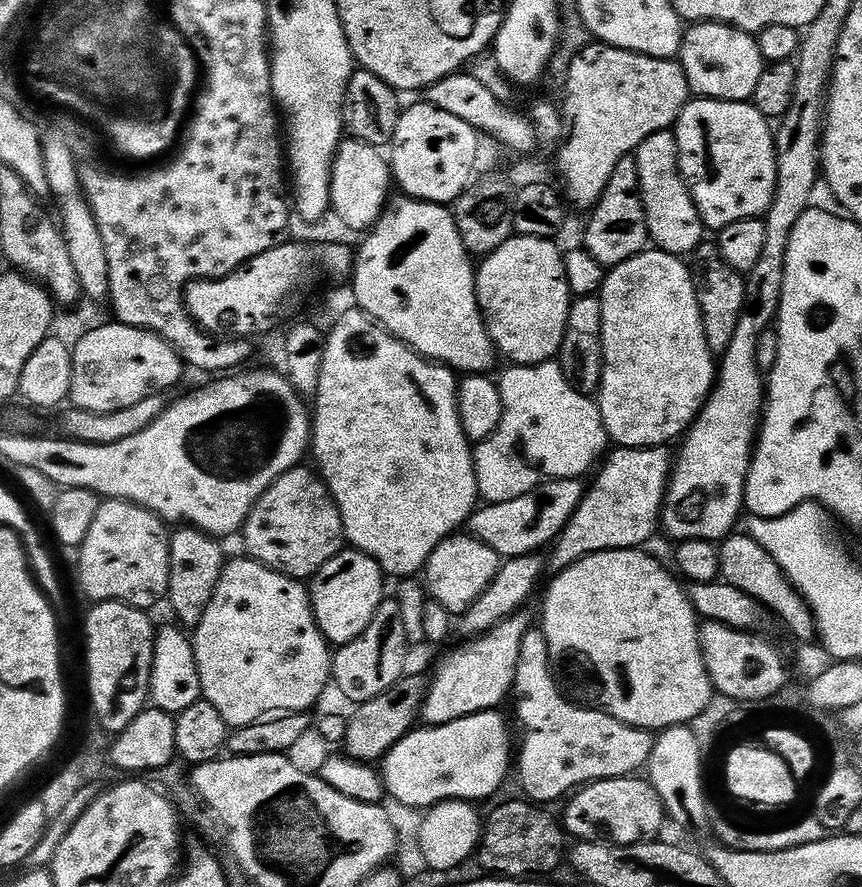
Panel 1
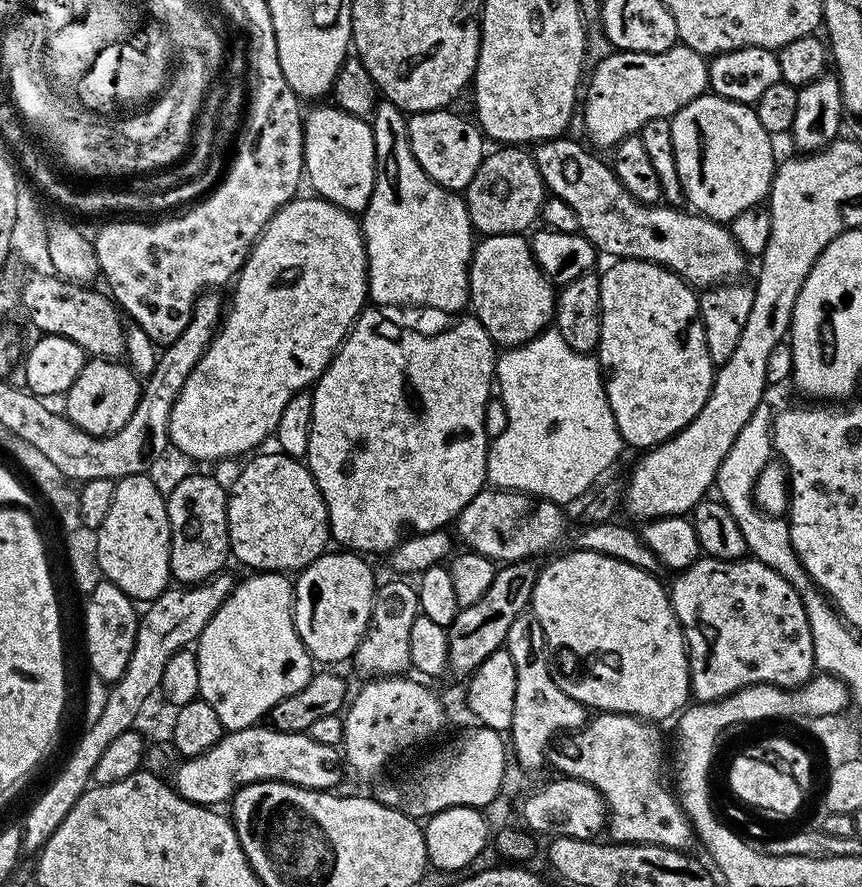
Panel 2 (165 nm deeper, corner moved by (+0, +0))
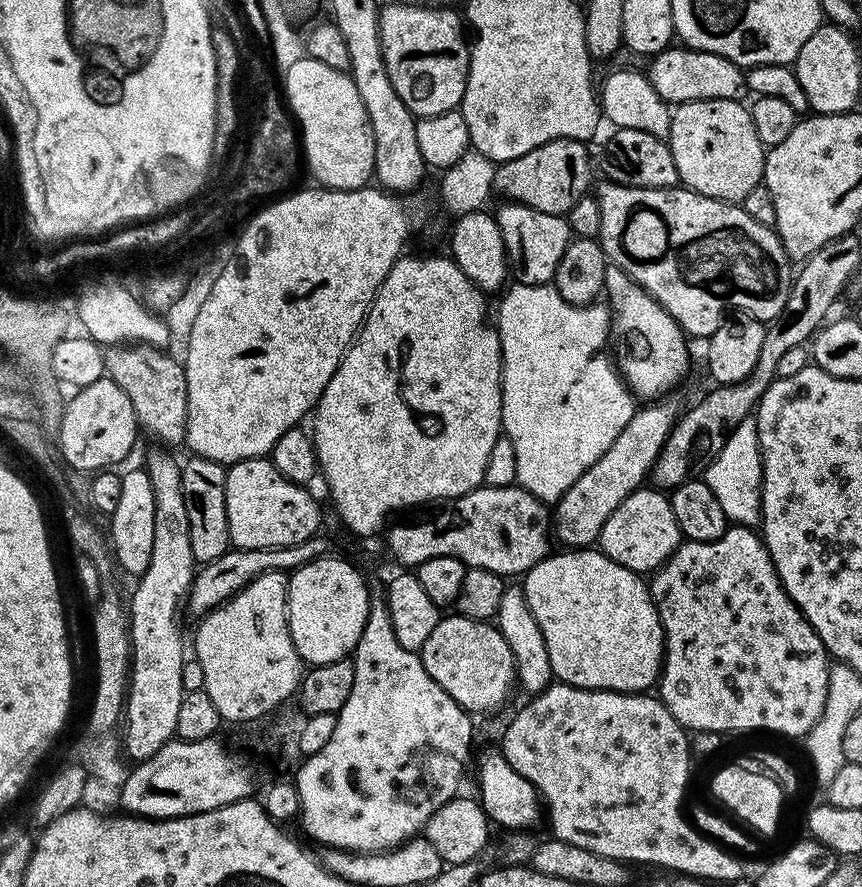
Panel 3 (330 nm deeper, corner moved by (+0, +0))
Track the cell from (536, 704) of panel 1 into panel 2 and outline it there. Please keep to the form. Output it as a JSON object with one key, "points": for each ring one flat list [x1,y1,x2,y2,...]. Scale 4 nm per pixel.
{"points":[[522,611,518,618,514,618,506,647,510,658,514,658,514,670,518,674,518,686,514,694,514,718,510,729,510,748,511,751,513,748,514,757,523,769,545,767,550,741,557,734,584,727,586,709,583,704,563,692,558,682,554,682,549,664,548,639,542,630,542,622,538,622,532,611]]}

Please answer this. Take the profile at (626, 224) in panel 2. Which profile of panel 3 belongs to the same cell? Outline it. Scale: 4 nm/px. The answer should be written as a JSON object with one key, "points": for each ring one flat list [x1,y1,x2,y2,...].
{"points":[[604,182,604,185,600,189,598,188,594,192,600,211,600,234,598,239,600,245,604,248,604,253,607,254,609,261,616,263,618,268,622,269,637,286,647,290,652,295,652,299,660,303,660,306,666,310,666,314,670,314,670,318,674,318,674,322,678,322,678,326,684,332,685,337,701,336,701,338,707,338,712,336,714,330,718,330,718,326,722,322,720,312,726,311,727,308,737,308,740,311,737,313,753,316,755,320,761,322,771,322,782,314,787,298,790,297,794,277,794,262,786,254,780,236,773,225,763,224,757,222,754,218,750,218,750,214,746,214,746,210,739,203,715,200,709,196,692,192,683,186,674,188,631,188,628,184]]}

